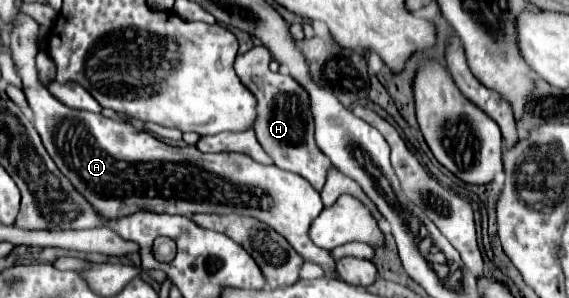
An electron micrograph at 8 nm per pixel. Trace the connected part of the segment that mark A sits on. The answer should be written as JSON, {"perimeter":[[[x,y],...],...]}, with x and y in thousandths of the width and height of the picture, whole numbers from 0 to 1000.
{"perimeter":[[[67,161],[39,168],[39,235],[32,242],[46,336],[56,356],[60,423],[102,570],[162,685],[179,738],[211,738],[243,705],[330,732],[341,718],[443,725],[496,785],[534,872],[562,886],[569,906],[587,906],[580,846],[552,826],[541,799],[541,765],[569,691],[562,651],[531,591],[453,550],[429,517],[359,517],[344,490],[313,497],[288,483],[260,443],[239,443],[228,416],[183,396],[176,383],[179,356],[130,275],[91,275],[84,289],[105,349],[63,255],[63,174]]]}

